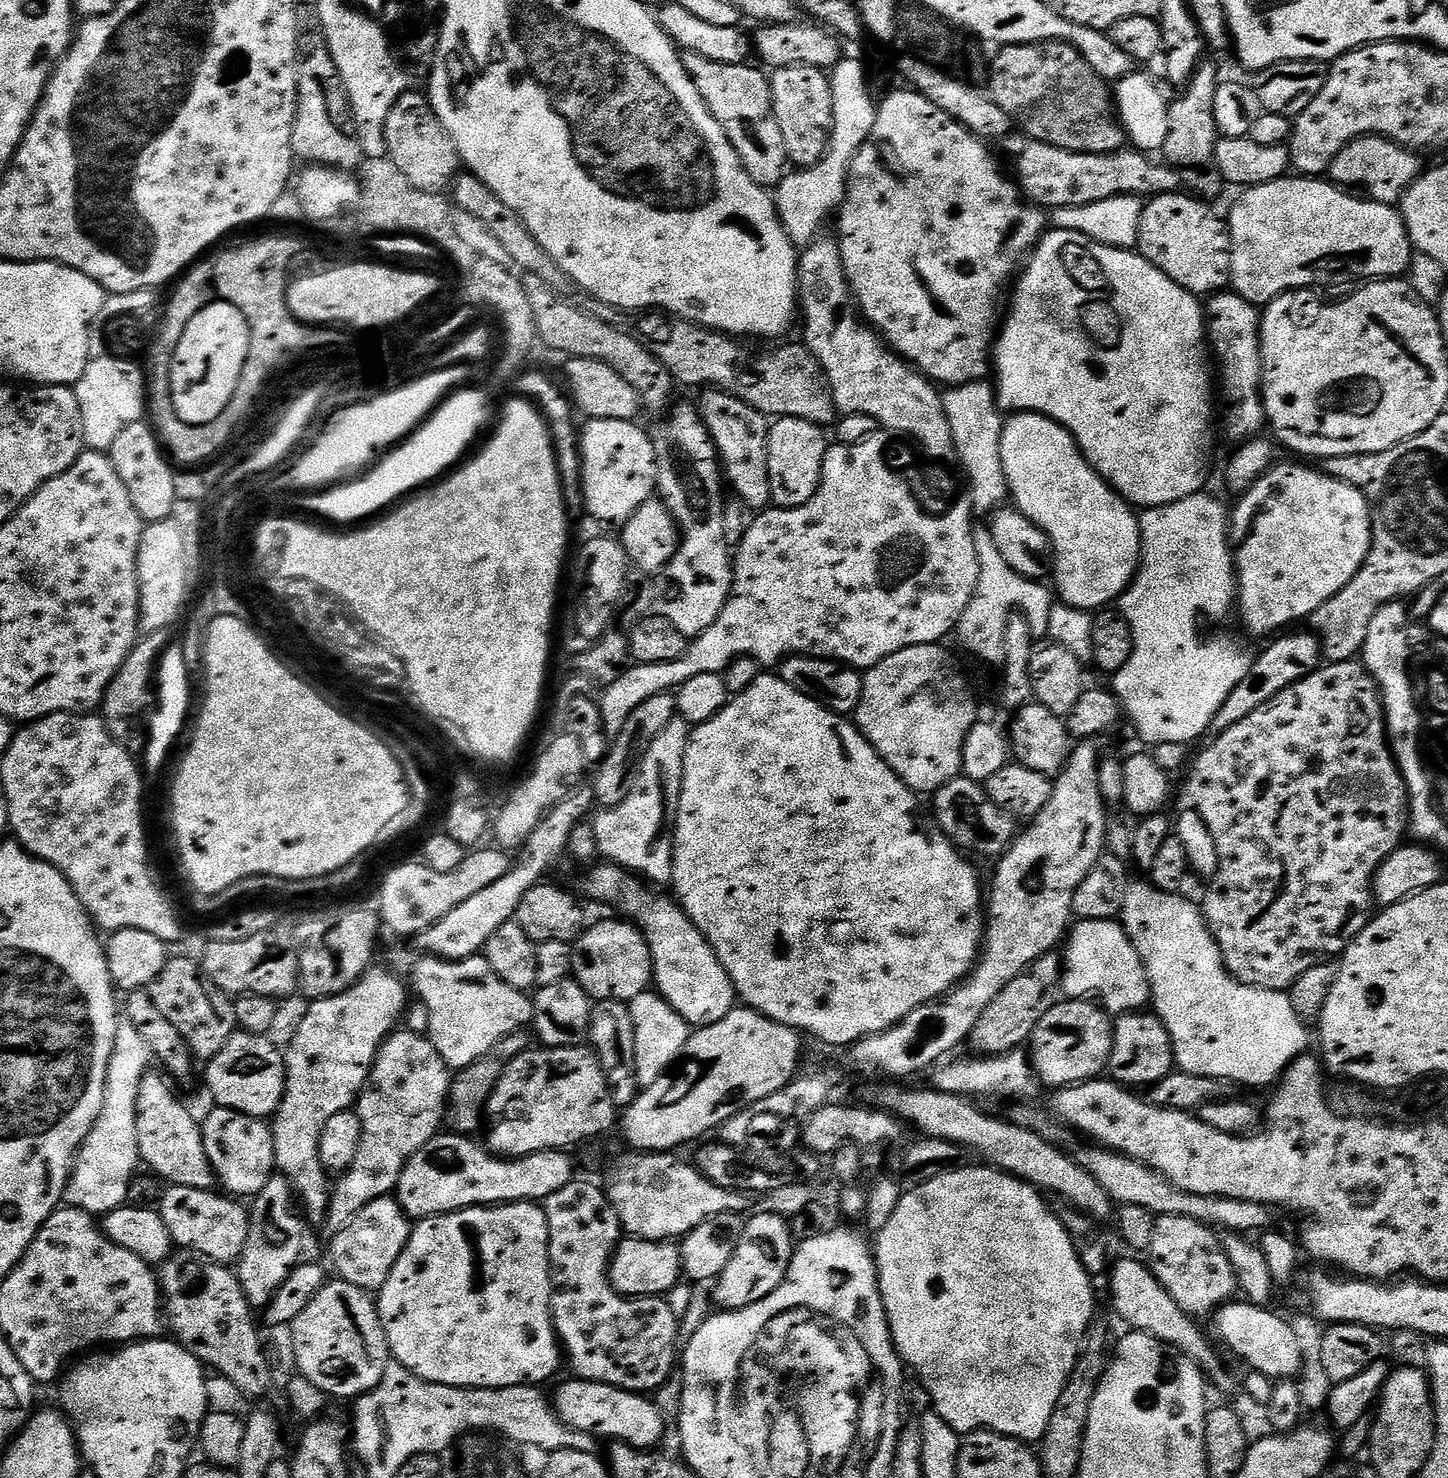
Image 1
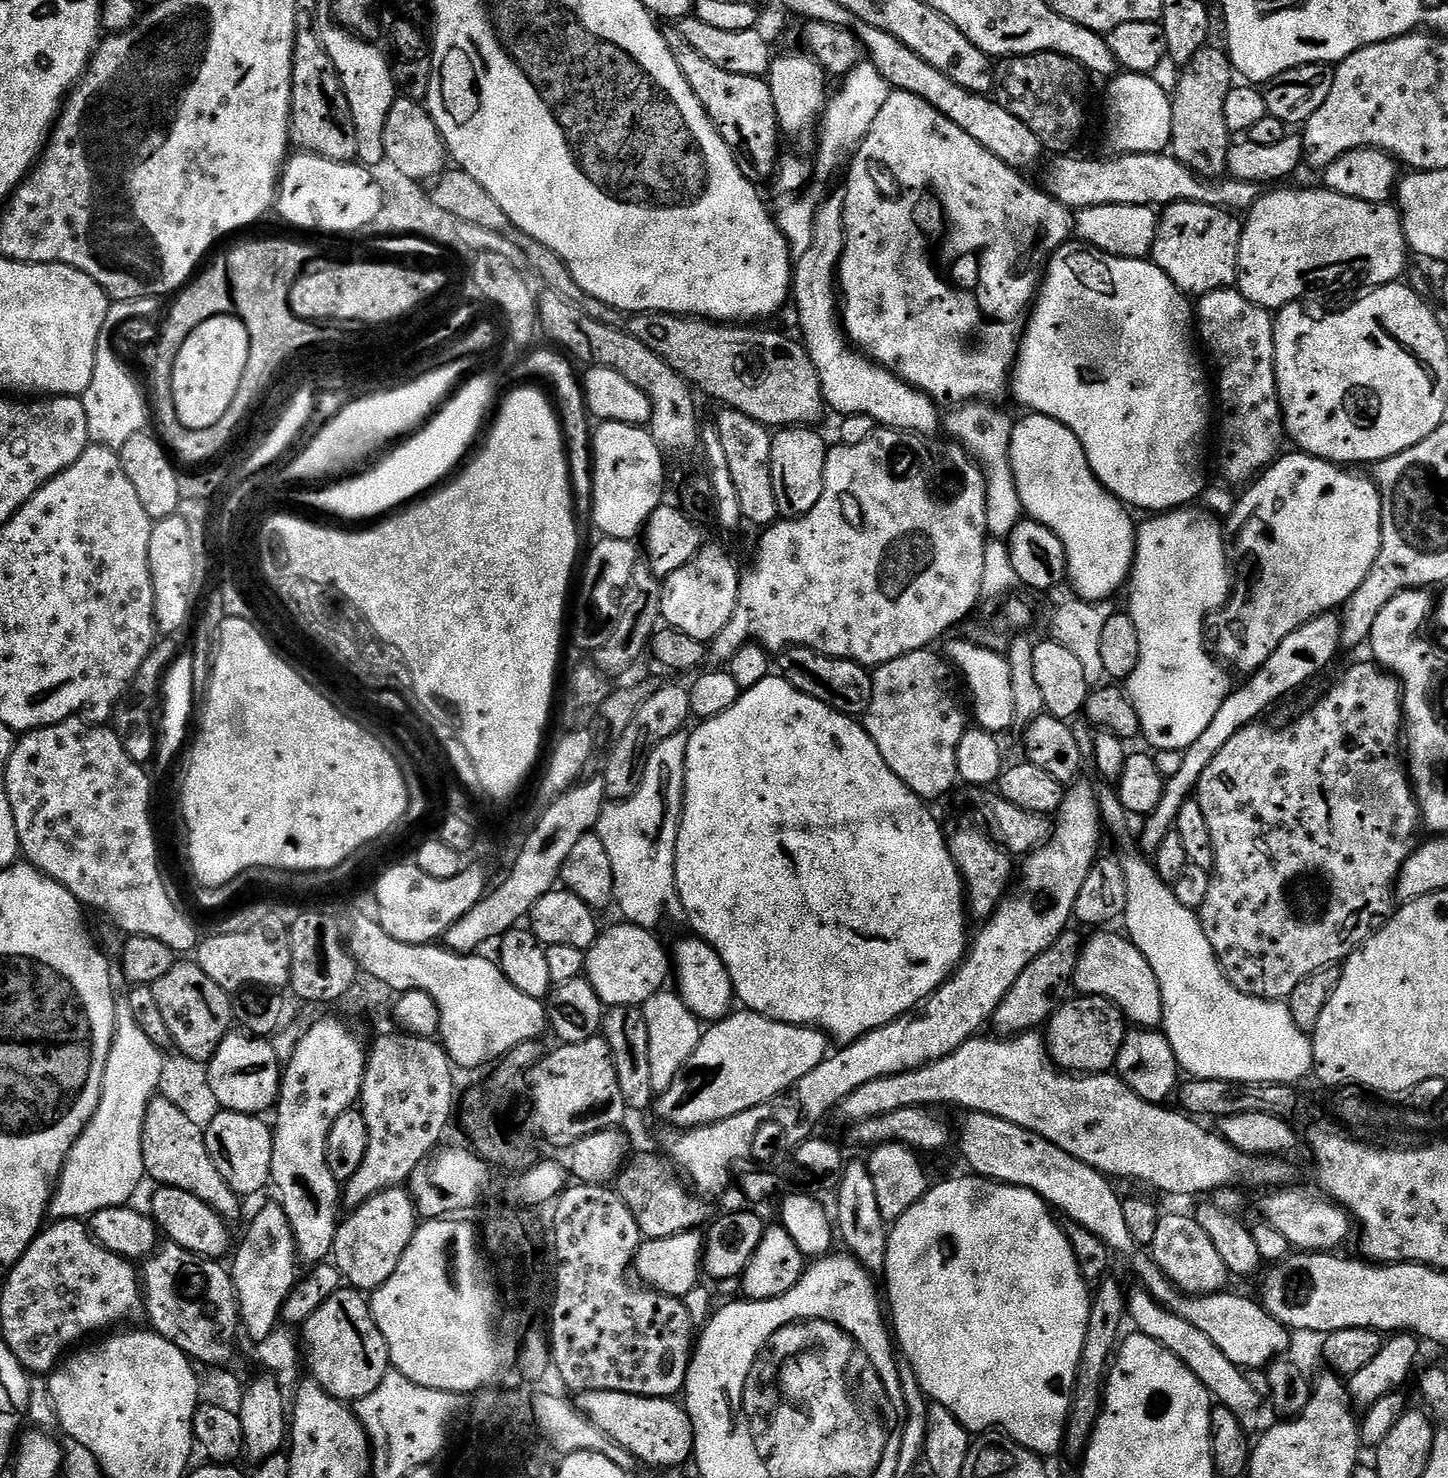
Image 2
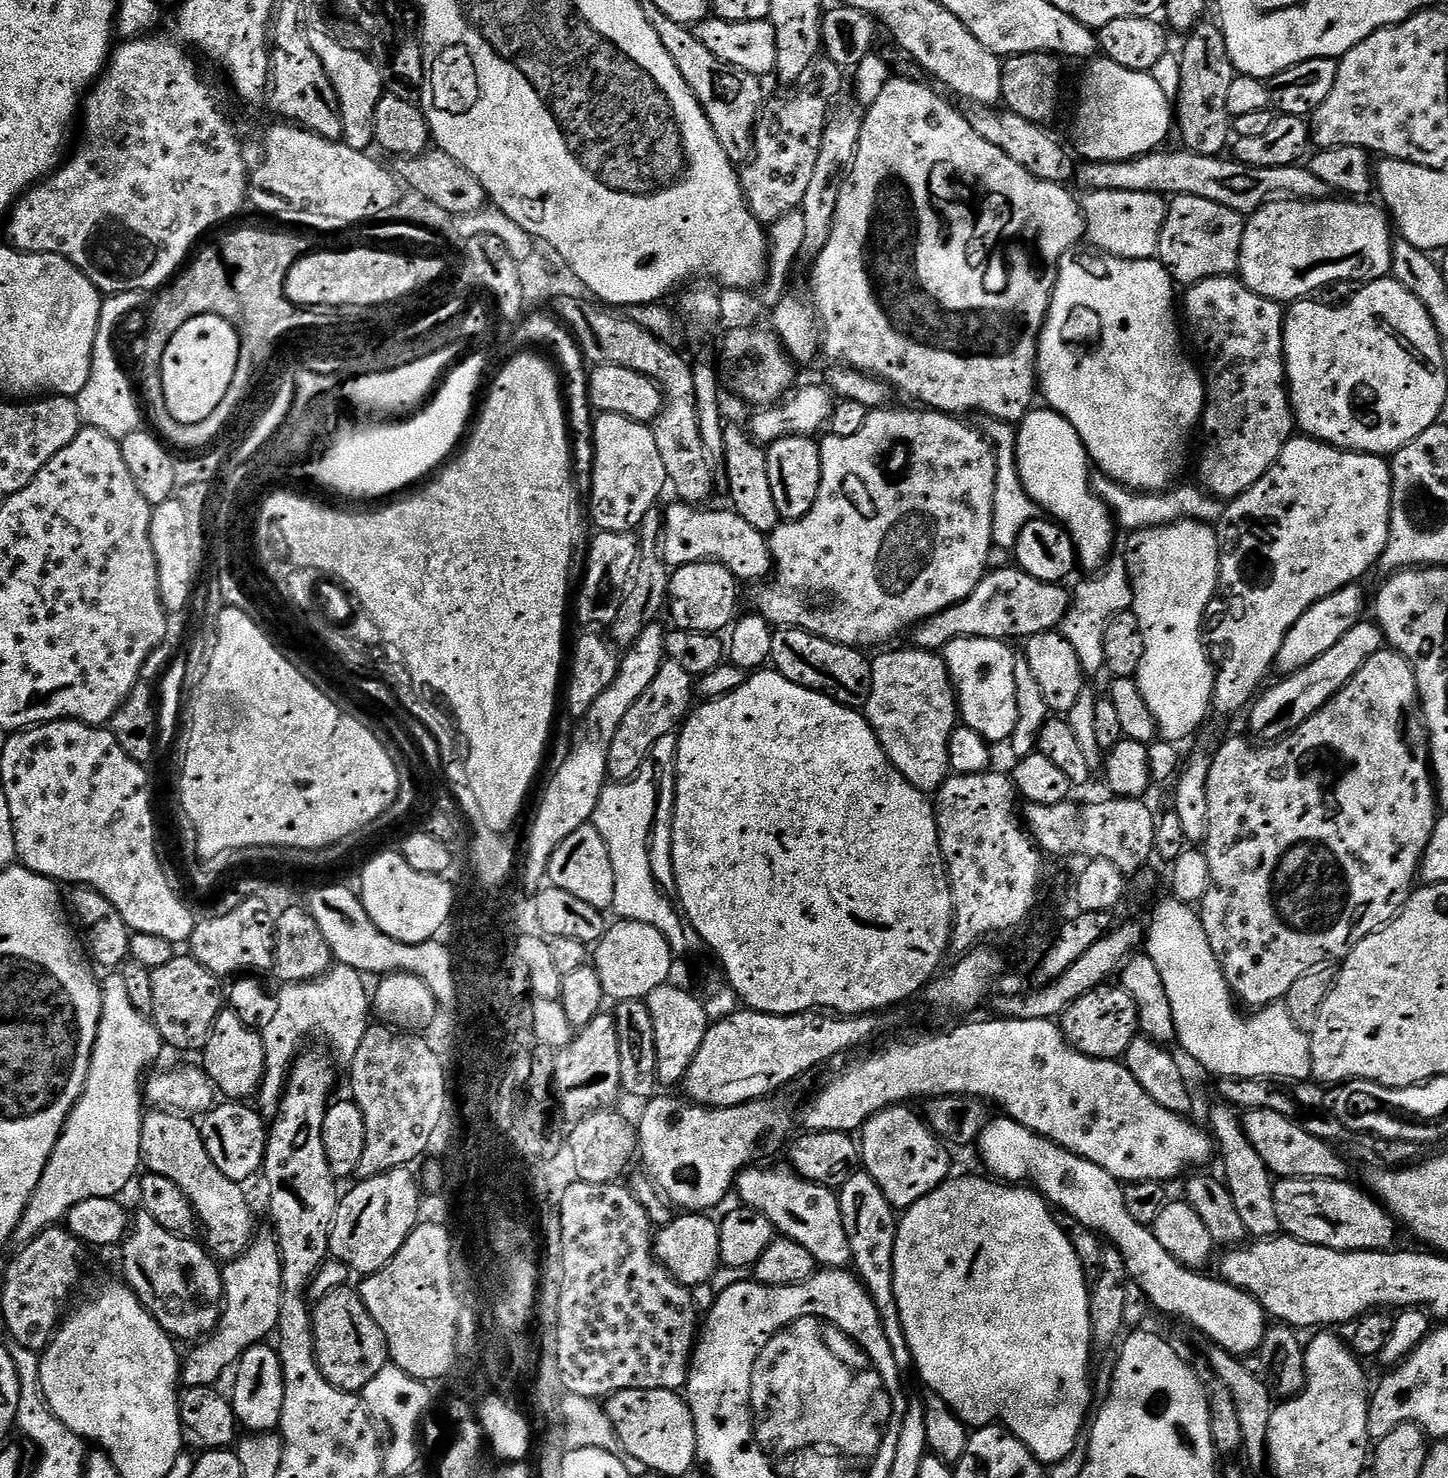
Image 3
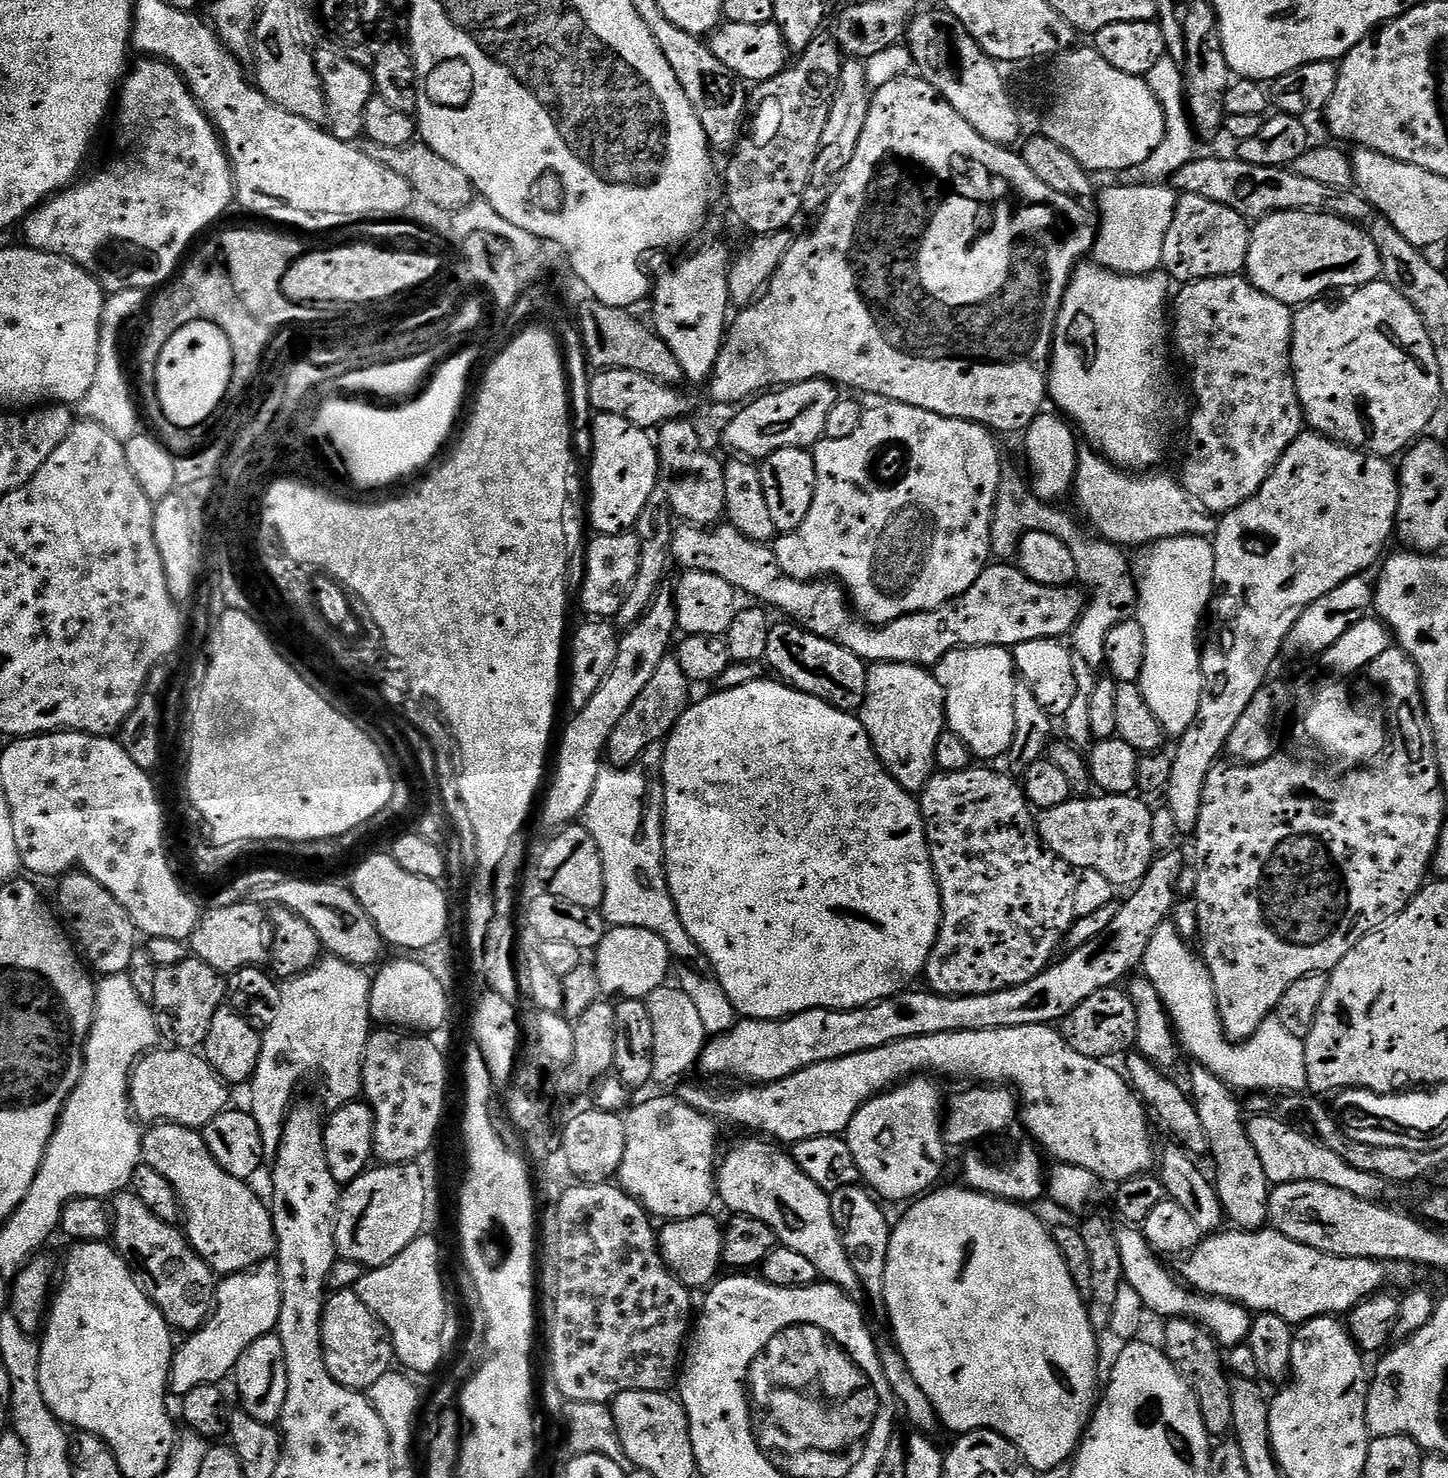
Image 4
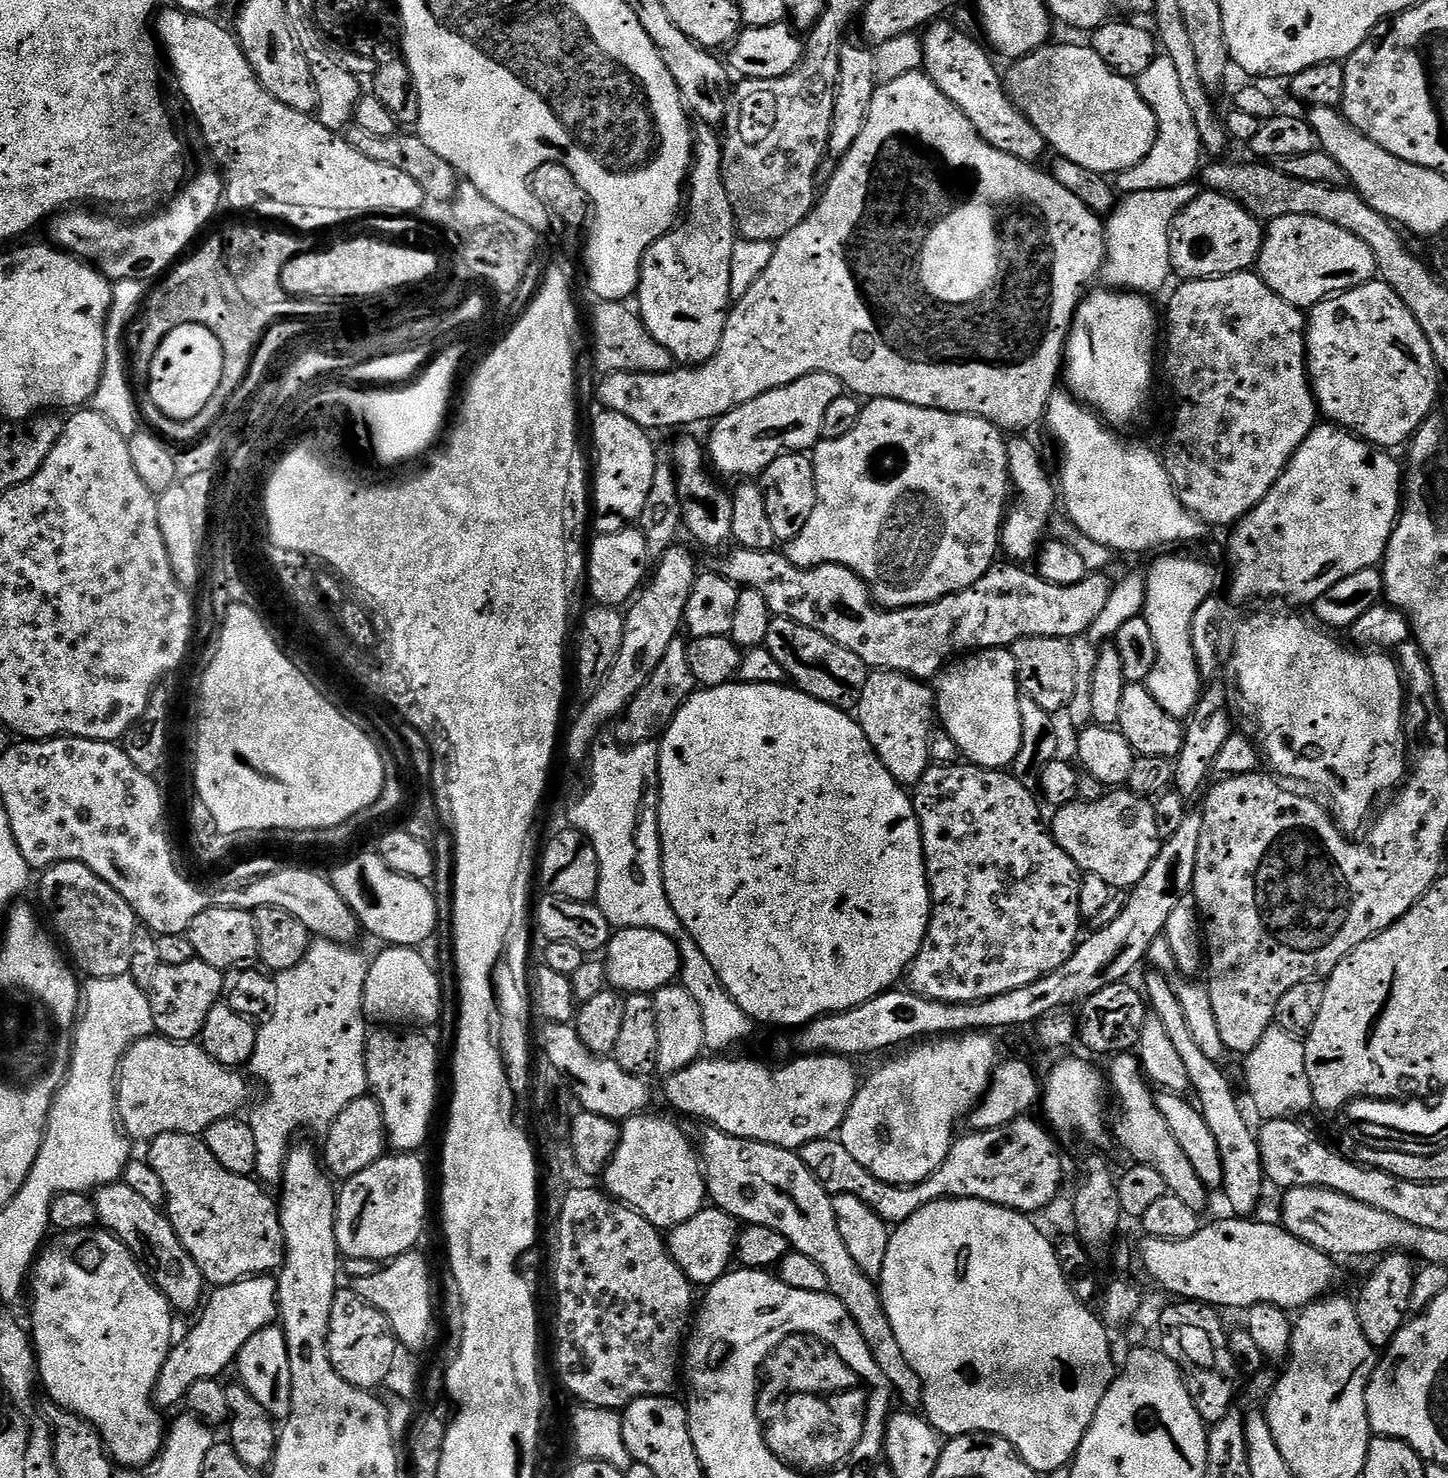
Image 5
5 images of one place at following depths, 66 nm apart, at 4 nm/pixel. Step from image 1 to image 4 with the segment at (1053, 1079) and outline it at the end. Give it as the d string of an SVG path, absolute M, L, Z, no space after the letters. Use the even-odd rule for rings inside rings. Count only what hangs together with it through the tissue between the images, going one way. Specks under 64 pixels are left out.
M1117 986L1098 990L1098 994L1090 994L1090 998L1082 1002L1082 1006L1078 1006L1069 1016L1064 1017L1062 1035L1071 1048L1078 1050L1078 1054L1086 1054L1086 1058L1108 1062L1113 1059L1111 1056L1123 1057L1129 1050L1136 1048L1136 1004L1131 995L1122 989L1123 987Z

